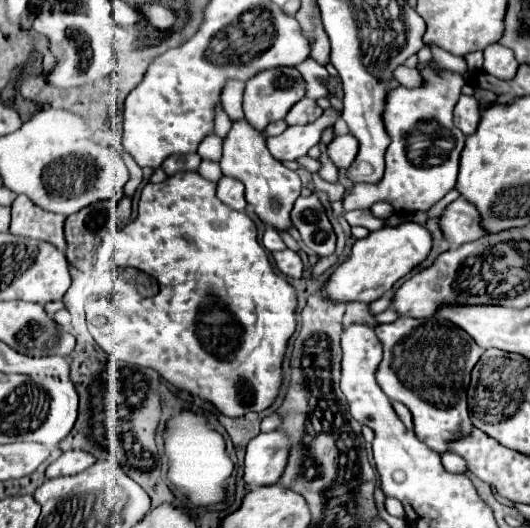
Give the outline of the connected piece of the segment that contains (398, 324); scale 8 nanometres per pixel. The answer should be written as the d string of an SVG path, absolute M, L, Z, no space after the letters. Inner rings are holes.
M401 317L375 327L383 343L383 361L377 383L393 401L401 401L413 413L415 435L433 451L447 453L449 443L467 437L473 429L467 411L467 387L471 369L483 349L461 327L439 319ZM463 433L463 435L461 435Z

